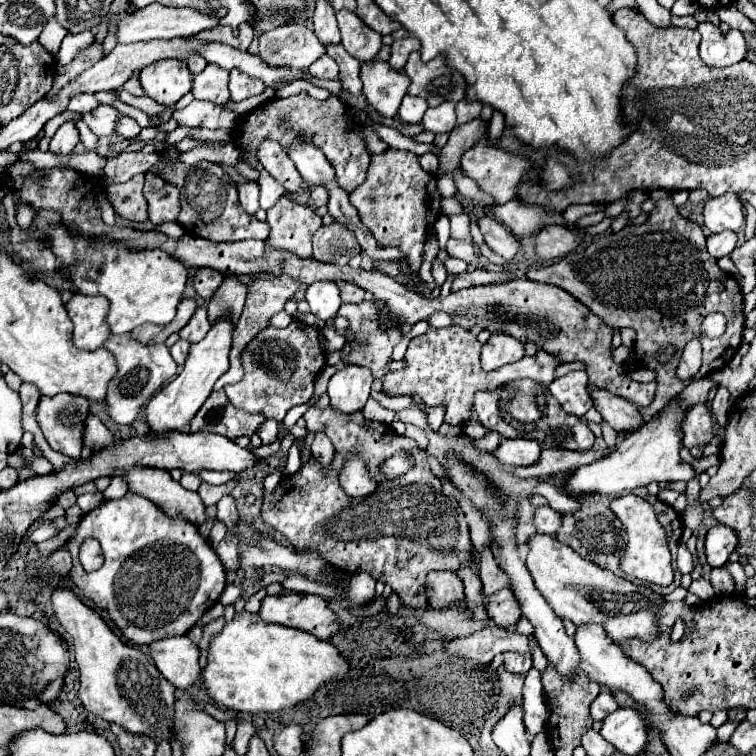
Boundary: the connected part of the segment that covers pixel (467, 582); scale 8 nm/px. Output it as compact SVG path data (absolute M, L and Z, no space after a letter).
M462 566L457 571L457 574L464 583L464 593L468 607L472 609L474 616L478 620L487 620L488 616L484 612L484 606L482 605L482 599L480 597L482 584L478 574L469 566Z

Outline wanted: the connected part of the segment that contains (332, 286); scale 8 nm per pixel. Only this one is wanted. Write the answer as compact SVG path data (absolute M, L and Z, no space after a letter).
M316 281L306 289L306 301L310 311L320 317L322 321L330 321L336 317L340 307L340 291L334 281Z

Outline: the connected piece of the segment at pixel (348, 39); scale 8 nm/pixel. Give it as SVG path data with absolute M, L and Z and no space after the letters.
M340 11L336 13L336 19L344 49L358 61L372 61L382 49L382 35L368 29L368 25L364 25L352 11Z

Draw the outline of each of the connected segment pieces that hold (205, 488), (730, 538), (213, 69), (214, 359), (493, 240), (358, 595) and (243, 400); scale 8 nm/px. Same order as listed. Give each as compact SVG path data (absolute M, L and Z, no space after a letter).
M228 481L224 485L208 485L208 483L202 483L200 489L198 489L198 493L200 493L200 497L202 497L202 501L206 505L214 505L216 499L220 499L220 495L226 495L232 489L234 489L234 481Z
M716 525L706 535L706 557L710 567L722 567L726 565L728 557L738 547L738 535L732 531L732 527Z
M208 63L206 69L194 77L192 93L196 99L206 99L206 101L212 101L216 105L224 105L226 101L230 101L228 71Z
M218 321L216 325L212 325L212 329L208 331L208 335L202 341L198 341L190 347L182 373L172 383L168 383L160 393L156 393L144 409L146 423L152 433L162 435L168 431L178 431L194 419L196 411L210 397L216 379L228 371L228 353L230 353L230 345L232 345L232 331L234 331L234 325L230 321Z
M480 217L478 227L480 227L482 235L484 235L484 241L488 243L488 247L494 253L502 255L506 261L514 259L514 255L520 249L520 243L518 243L518 239L510 231L504 229L504 225L494 221L492 217Z
M360 571L350 579L348 595L354 603L364 603L368 599L374 599L374 585L376 581L372 579L372 575L368 575L366 571Z
M292 321L286 329L266 327L244 349L242 365L246 375L240 383L226 385L224 391L234 407L246 413L262 413L266 419L282 421L290 407L308 403L314 393L314 377L324 369L326 357L318 341L318 331L302 321Z

